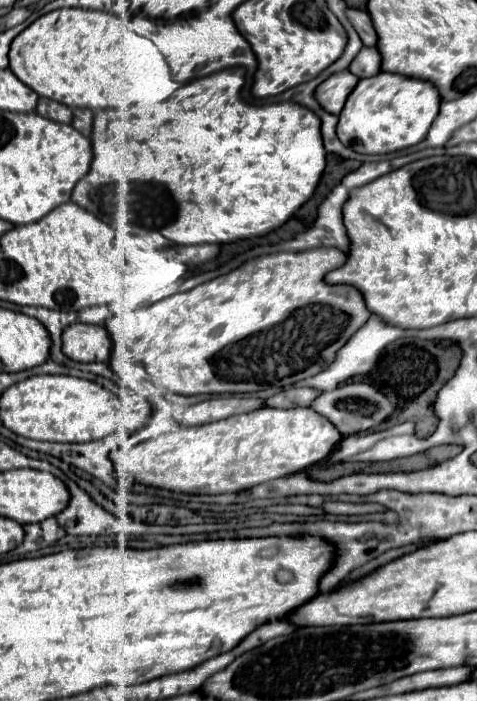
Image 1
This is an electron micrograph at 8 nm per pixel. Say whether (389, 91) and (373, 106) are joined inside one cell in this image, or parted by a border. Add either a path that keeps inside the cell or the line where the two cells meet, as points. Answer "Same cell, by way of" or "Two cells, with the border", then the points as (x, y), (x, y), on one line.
Same cell, by way of (379, 96)

